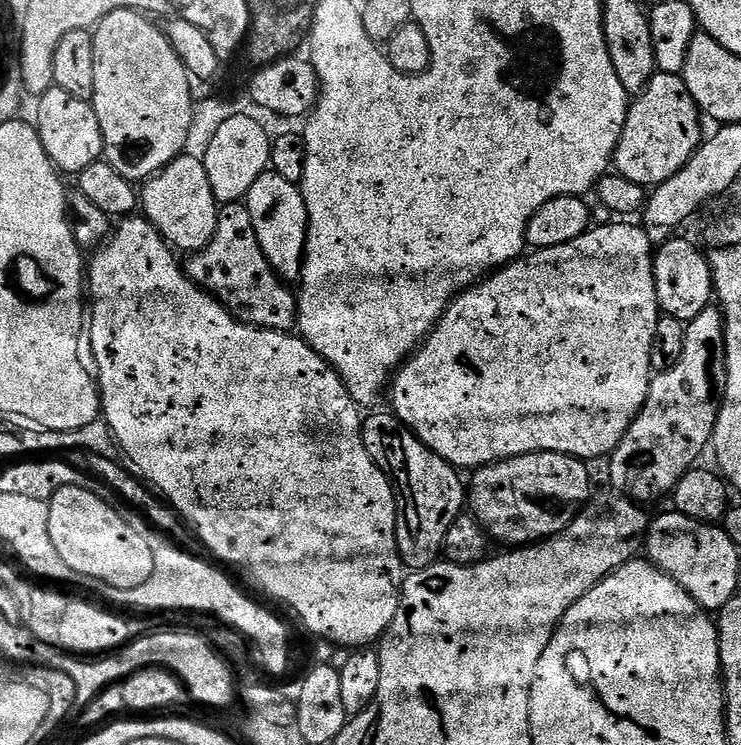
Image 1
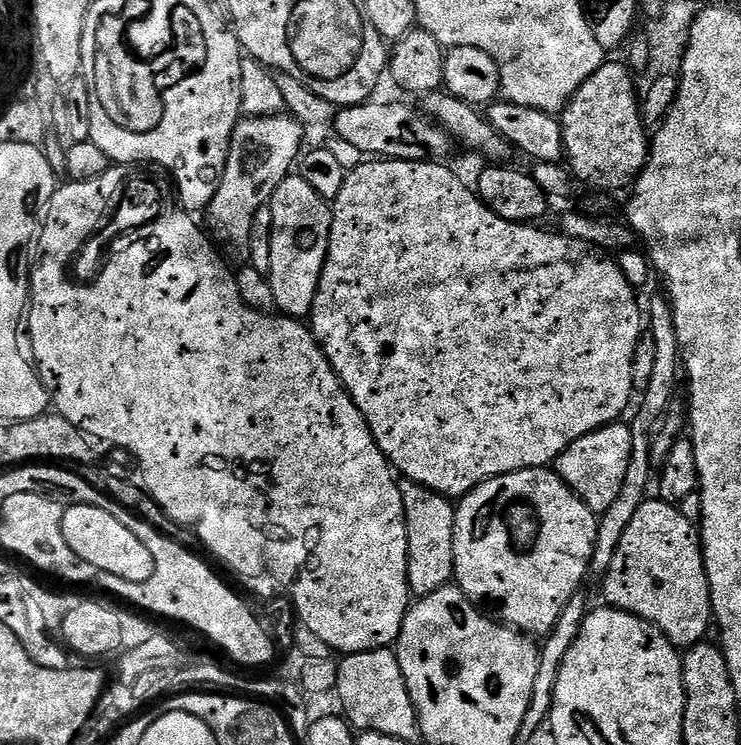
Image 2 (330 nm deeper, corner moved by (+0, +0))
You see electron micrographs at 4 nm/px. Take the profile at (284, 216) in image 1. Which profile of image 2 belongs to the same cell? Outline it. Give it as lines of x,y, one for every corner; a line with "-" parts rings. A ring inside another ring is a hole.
290,174
278,186
278,190
274,190
272,199
270,201
272,209
272,241
270,242
270,270
266,273
270,286
274,290
274,302
277,309
285,316
293,318
308,318
311,317
312,307
314,306
314,298
318,294
318,282
322,278
322,270
324,263
328,257
328,243
330,242
330,226
332,225
332,210
329,201
324,200
316,193
314,186
310,186
310,182
303,180
299,174

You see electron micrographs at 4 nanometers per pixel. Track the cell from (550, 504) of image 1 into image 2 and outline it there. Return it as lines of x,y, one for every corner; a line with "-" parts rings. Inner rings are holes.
627,423
607,424
604,428
594,430
573,442
567,450
554,461
554,470
590,506
590,510
602,514
618,502
618,494
622,494
622,482
626,482
626,470
630,470
630,450
632,449
632,429

